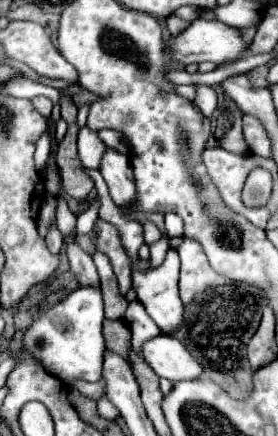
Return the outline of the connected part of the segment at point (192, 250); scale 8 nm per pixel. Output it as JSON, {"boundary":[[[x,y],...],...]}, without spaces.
{"boundary":[[[184,238],[184,242],[178,248],[178,254],[182,262],[180,298],[184,304],[190,304],[196,294],[204,292],[204,288],[214,288],[214,286],[230,282],[218,272],[212,272],[212,266],[208,264],[208,258],[204,256],[204,250],[200,248],[200,244],[194,244],[192,240]]]}

